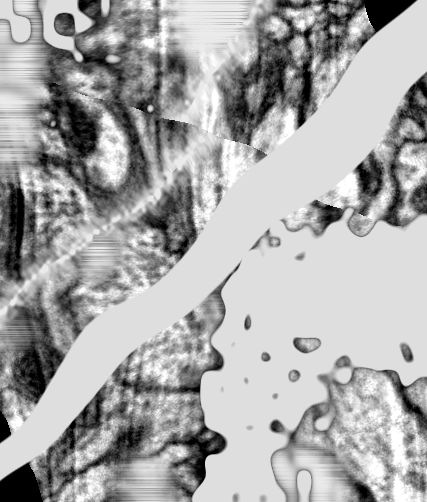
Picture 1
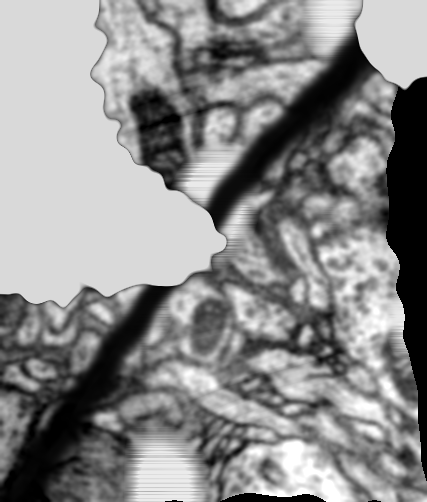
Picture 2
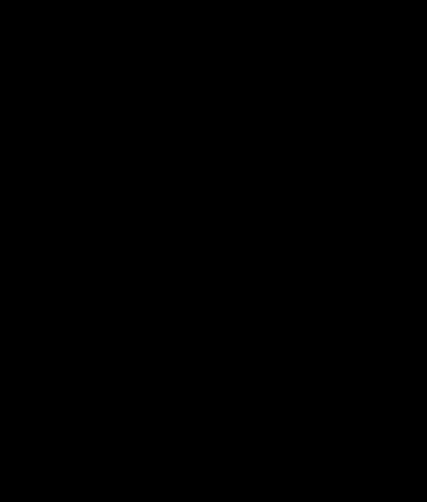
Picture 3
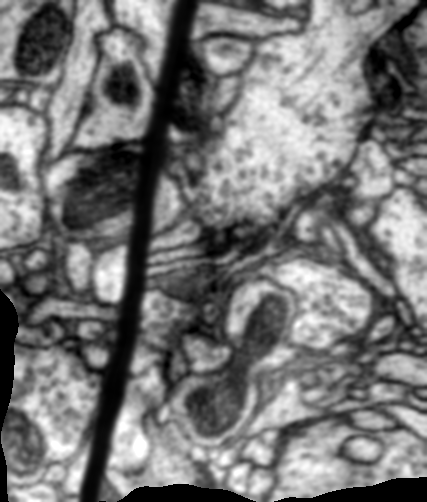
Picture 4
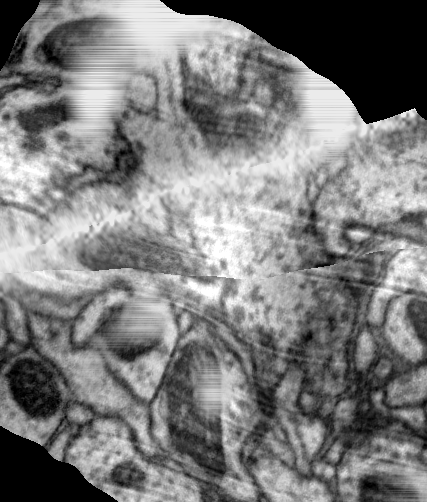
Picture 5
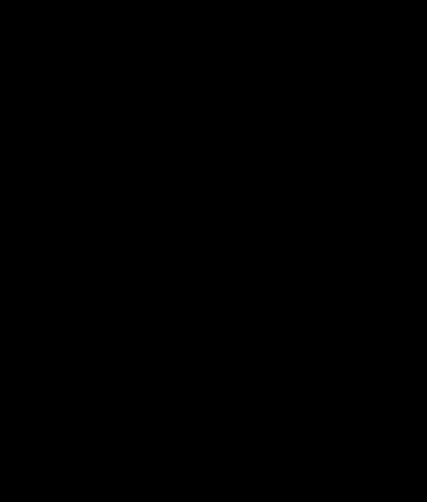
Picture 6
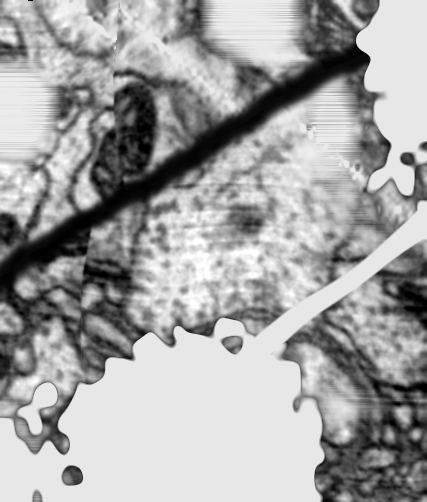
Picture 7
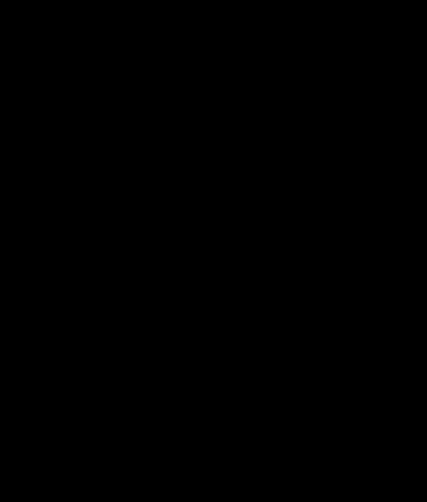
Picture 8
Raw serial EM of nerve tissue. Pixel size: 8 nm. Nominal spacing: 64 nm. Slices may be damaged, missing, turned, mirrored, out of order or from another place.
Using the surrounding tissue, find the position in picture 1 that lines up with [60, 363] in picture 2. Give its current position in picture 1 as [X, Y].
[270, 40]

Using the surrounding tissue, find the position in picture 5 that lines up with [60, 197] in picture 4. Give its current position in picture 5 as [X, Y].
[184, 448]

